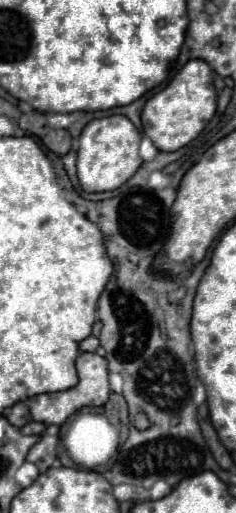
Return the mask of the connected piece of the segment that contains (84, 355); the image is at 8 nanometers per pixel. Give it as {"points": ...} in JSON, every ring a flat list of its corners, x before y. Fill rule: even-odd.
{"points":[[81,352,77,356,77,372,79,372,79,384,67,392,55,392,55,394,39,394,35,398,31,398,31,416,37,422,43,424,57,424,61,426,71,414,75,414,77,410,81,410,83,406,103,406,109,400,109,366,107,360,101,358,99,354,91,354,91,352]]}

